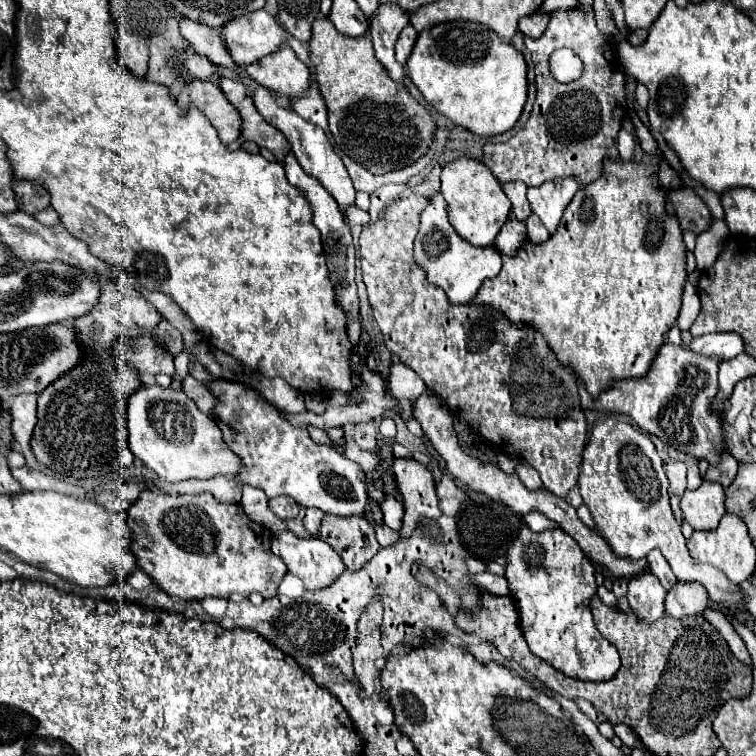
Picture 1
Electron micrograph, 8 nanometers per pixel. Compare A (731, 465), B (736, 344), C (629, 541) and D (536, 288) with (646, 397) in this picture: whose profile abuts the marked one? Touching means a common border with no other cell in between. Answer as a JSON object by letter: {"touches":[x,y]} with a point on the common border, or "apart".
{"A":{"touches":[720,460]},"B":{"touches":[701,354]},"C":{"touches":[637,427]},"D":{"touches":[634,378]}}

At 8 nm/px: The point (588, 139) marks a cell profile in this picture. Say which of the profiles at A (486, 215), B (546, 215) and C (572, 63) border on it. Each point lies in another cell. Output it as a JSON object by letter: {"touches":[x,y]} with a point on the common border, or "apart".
{"A":{"touches":[490,171]},"B":{"touches":[559,177]},"C":{"touches":[580,65]}}

